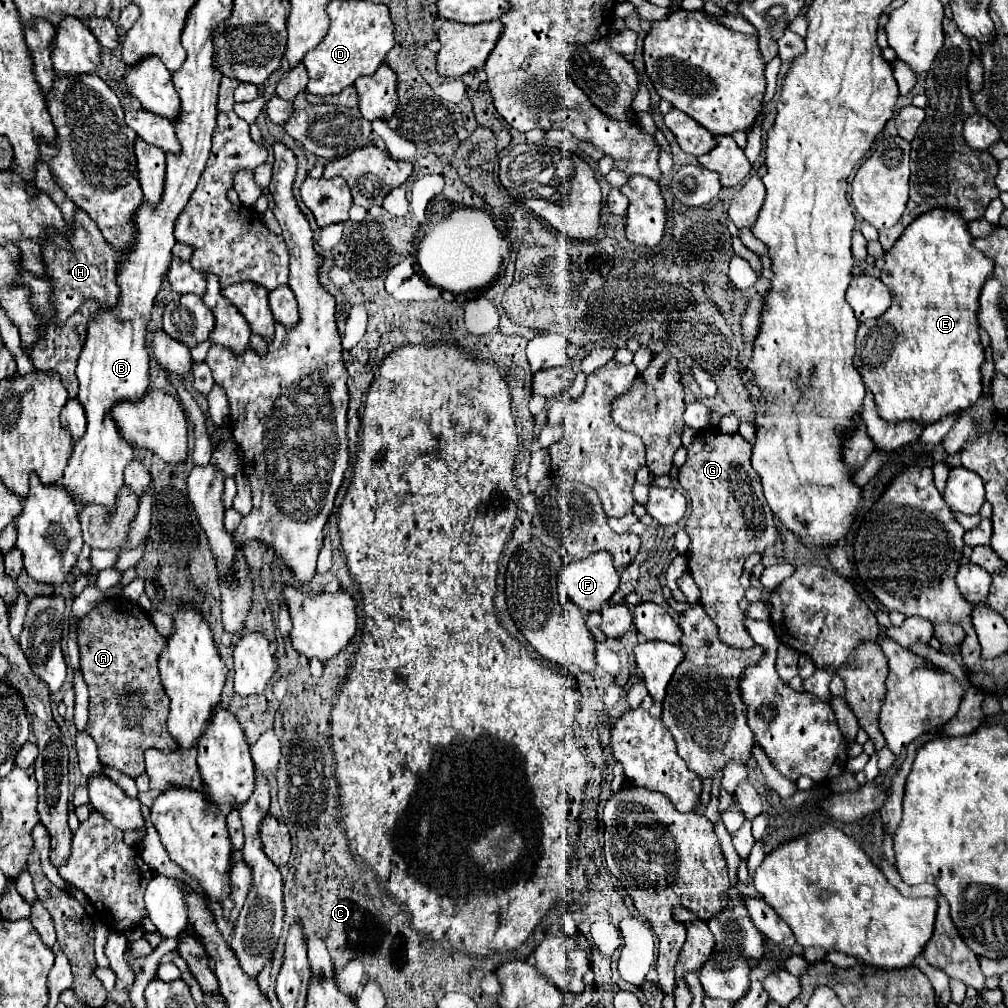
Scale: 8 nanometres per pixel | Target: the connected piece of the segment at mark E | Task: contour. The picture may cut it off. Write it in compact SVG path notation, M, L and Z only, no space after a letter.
M936 208L930 210L926 214L922 214L920 218L916 218L900 236L900 240L896 240L896 244L890 248L890 252L886 252L886 264L882 268L880 280L888 286L888 290L892 292L892 306L878 318L866 320L860 324L858 328L858 336L856 336L856 354L854 354L854 368L860 372L866 388L874 394L874 402L878 406L878 414L882 420L898 424L902 420L916 420L920 426L930 426L934 422L938 422L940 418L948 416L948 414L956 414L962 412L966 408L970 408L980 396L982 396L982 374L980 374L980 366L984 362L984 346L980 344L980 334L978 334L978 296L980 290L984 286L984 280L992 274L994 270L994 262L984 256L982 252L976 252L972 248L972 236L968 234L968 226L966 222L956 216L954 212Z

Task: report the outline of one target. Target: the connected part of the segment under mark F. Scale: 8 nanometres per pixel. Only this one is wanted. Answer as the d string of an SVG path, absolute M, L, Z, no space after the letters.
M594 552L584 560L566 564L558 574L558 586L584 614L598 612L618 590L618 572L608 552Z

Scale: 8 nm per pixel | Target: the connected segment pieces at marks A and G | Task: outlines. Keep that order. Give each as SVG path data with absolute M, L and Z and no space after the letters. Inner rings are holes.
M104 598L94 610L90 610L78 624L78 648L80 648L80 664L82 676L90 690L90 718L88 718L88 734L98 746L98 758L102 766L116 768L130 778L136 778L144 772L144 752L148 748L156 748L162 752L176 750L176 742L168 736L166 718L170 710L170 700L160 684L158 658L164 650L166 640L156 632L156 626L146 610L142 610L136 602L128 602L124 598Z
M716 428L696 432L688 446L688 460L678 468L678 482L690 496L690 516L686 532L690 546L686 552L688 570L700 588L700 604L708 618L718 626L720 640L732 648L752 648L754 640L746 632L742 620L744 614L738 602L744 598L740 586L740 574L744 560L752 552L764 552L778 538L772 510L768 508L760 476L750 466L752 444L748 444L738 432L720 434ZM710 586L720 586L710 590Z

